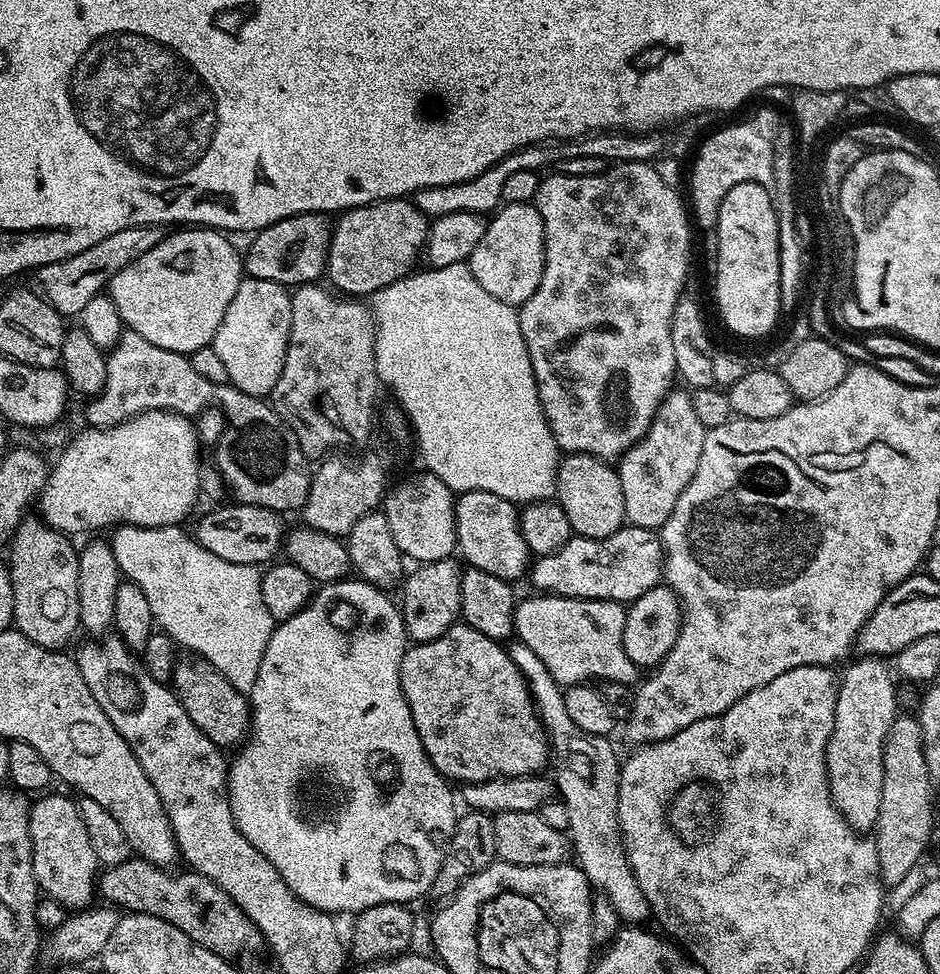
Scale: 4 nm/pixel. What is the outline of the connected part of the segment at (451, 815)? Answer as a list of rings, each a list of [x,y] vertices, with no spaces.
[[[345,578],[336,580],[332,584],[325,584],[315,589],[314,595],[307,606],[301,612],[295,612],[289,620],[281,620],[273,627],[272,637],[266,646],[266,654],[262,658],[262,666],[258,670],[258,678],[254,682],[250,693],[250,735],[243,741],[240,753],[236,757],[231,757],[230,767],[228,769],[228,797],[230,806],[234,814],[236,829],[249,840],[261,854],[278,870],[278,874],[288,884],[288,888],[296,895],[299,900],[309,904],[311,908],[318,908],[321,912],[337,914],[336,912],[349,912],[355,914],[365,912],[370,906],[379,904],[402,904],[411,905],[411,900],[416,900],[419,896],[424,896],[429,891],[433,891],[436,879],[440,873],[440,868],[444,864],[446,849],[449,847],[452,835],[456,829],[458,811],[456,812],[456,800],[452,797],[453,785],[449,783],[445,776],[433,766],[426,750],[422,746],[422,738],[418,738],[418,730],[414,726],[414,718],[410,714],[410,706],[402,694],[400,685],[400,663],[406,651],[406,633],[404,631],[403,611],[391,600],[389,593],[383,588],[375,588],[373,584],[367,584],[359,578]]]

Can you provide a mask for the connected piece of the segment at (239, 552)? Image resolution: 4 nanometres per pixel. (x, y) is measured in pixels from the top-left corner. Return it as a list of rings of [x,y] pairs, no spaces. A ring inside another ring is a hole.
[[[228,502],[213,508],[216,509],[206,513],[194,530],[196,541],[210,550],[210,554],[218,554],[218,558],[226,558],[226,562],[264,566],[273,559],[271,556],[275,552],[281,551],[286,528],[285,525],[280,525],[281,517],[277,513],[243,502]],[[224,506],[225,508],[220,508]]]

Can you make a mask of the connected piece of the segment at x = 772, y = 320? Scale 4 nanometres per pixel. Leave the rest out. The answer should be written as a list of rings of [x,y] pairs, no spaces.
[[[742,182],[724,196],[714,229],[716,235],[716,308],[736,336],[764,336],[782,316],[780,311],[780,236],[773,193],[765,185]]]

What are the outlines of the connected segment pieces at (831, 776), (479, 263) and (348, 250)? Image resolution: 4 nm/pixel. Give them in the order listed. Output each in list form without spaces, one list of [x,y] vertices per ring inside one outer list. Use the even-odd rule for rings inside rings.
[[[859,657],[854,664],[849,663],[839,681],[838,701],[835,702],[834,730],[827,744],[828,785],[836,808],[848,820],[849,826],[861,834],[875,829],[878,810],[882,806],[882,754],[890,726],[896,720],[896,683],[893,671],[881,657]]]
[[[535,203],[504,204],[488,220],[486,234],[482,234],[466,263],[474,278],[498,302],[513,306],[525,304],[530,294],[538,290],[544,269],[544,219]]]
[[[408,198],[377,200],[374,204],[367,204],[361,208],[349,208],[347,212],[339,213],[328,247],[326,280],[329,282],[327,283],[337,293],[347,294],[352,298],[368,298],[373,292],[390,286],[401,276],[409,275],[417,267],[416,259],[418,261],[421,259],[424,240],[428,237],[429,223],[429,217],[425,216]]]

